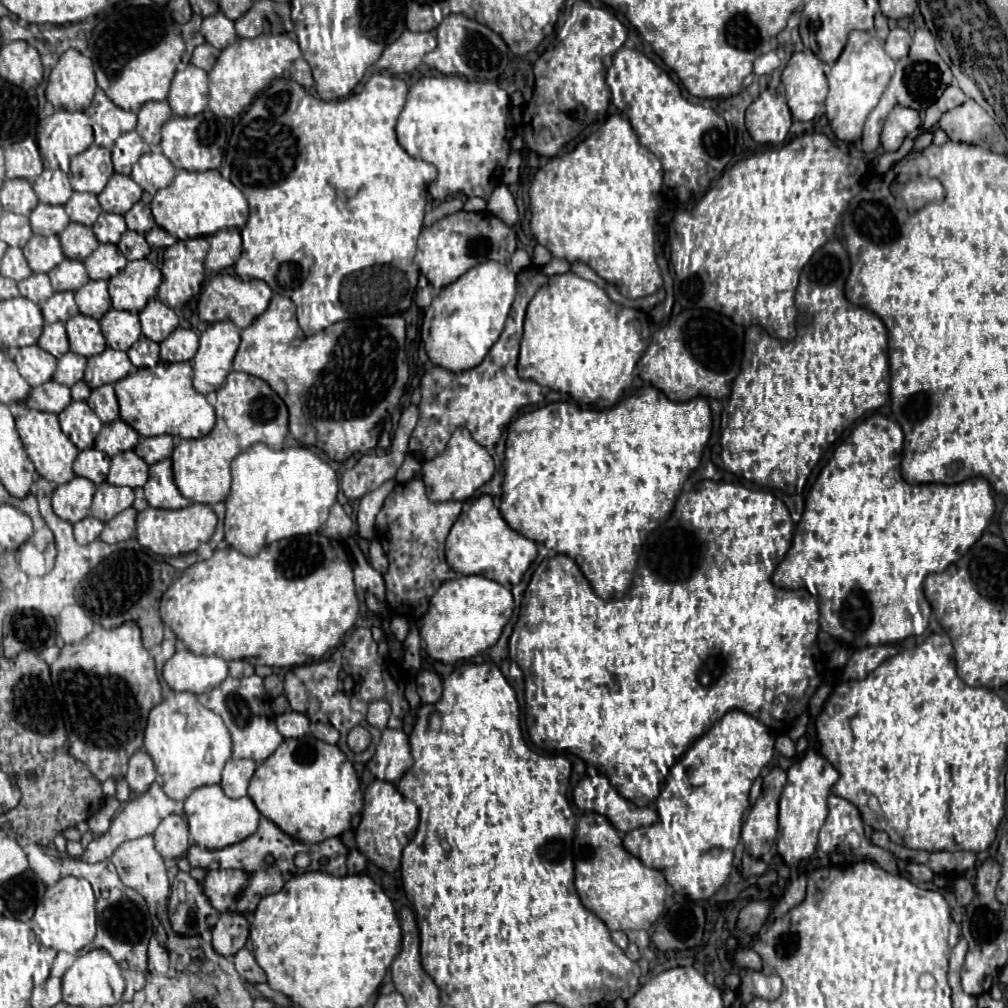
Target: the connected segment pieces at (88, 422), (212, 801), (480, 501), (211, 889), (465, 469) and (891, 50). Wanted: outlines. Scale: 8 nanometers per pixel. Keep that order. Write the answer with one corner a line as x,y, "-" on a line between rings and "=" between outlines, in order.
72,401
60,415
60,427
64,435
82,451
90,449
94,445
94,437
98,435
102,421
98,415
84,403
84,401
=
206,785
194,789
184,803
184,813
188,819
192,841
204,849
224,849
228,845
244,841
258,829
260,819
260,813
250,797
230,799
224,795
220,785
=
480,495
454,523
446,539
446,561
462,575
486,575
498,583
518,583
538,554
537,544
522,537
502,519
490,495
=
224,869
224,871
208,871
200,885
204,887
204,895
210,899
212,907
224,913
230,907
234,907
244,883
246,883
244,871
=
460,427
452,433
452,439
446,445
446,451
432,461
426,461
422,465
422,481
426,485
426,495
432,501
466,501
474,495
476,489
480,489
484,483
488,483
494,475
494,459
490,453
478,445
466,427
=
896,27
896,29
890,31
890,35
888,35
888,39
886,39
886,51
888,51
888,55
890,55
894,61
898,61
898,59
902,59
902,57
908,55
910,43
912,43
910,33
908,33
906,29

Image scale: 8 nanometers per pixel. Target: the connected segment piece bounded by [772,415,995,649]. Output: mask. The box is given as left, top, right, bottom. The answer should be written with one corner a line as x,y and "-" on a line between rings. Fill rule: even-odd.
872,415
866,421
862,421
860,425
856,425
856,429
850,433
850,437
836,447
832,459
822,469
818,481
814,483
814,487
806,496
804,513
802,513
800,523
796,525
792,547
790,547
786,559
776,567
776,571
772,575
772,583
776,587
792,590
804,588
812,596
818,597
818,603
820,603
820,629
830,633
832,637
848,643
854,649
862,649
862,647
868,647
868,645
896,643
910,637
910,635
922,634
928,627
932,610
925,598
924,589
922,589
922,583
924,583
926,575
944,571
950,563
958,561
980,539
980,535
988,527
988,523
990,523
990,519
992,519
995,512
992,487
984,477
974,477
974,479
968,479
968,481
958,483
958,485
942,485
942,483
910,485
910,483
906,483
902,479
902,475
900,475
902,443
904,443
902,427
898,423
882,417
882,415

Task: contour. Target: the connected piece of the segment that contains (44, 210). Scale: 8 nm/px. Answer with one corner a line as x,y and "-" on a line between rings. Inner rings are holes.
38,203
30,215
30,225
34,235
58,235
70,223
62,205

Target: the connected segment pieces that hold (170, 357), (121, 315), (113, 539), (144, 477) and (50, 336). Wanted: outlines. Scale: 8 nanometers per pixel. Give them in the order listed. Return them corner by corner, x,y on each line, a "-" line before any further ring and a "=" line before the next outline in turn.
178,327
176,331
172,331
172,335
164,339
162,347
168,351
166,361
190,361
198,351
198,335
190,329
=
110,309
100,319
100,327
102,327
102,335
106,339
106,345
112,349
120,349
120,351
128,351
142,335
138,315
134,315
130,311
=
130,507
126,511
122,511
120,515
116,515
114,519
110,519
108,523
104,523
104,531
102,531
100,539
110,545
126,541
126,539
134,537
134,527
136,527
136,509
=
124,451
112,457
106,481
116,487
142,487
148,481
148,465
134,451
=
48,323
44,325
44,331
38,339
38,345
52,353
56,359
60,359
60,355
68,353
68,337
66,337
66,329
64,323

